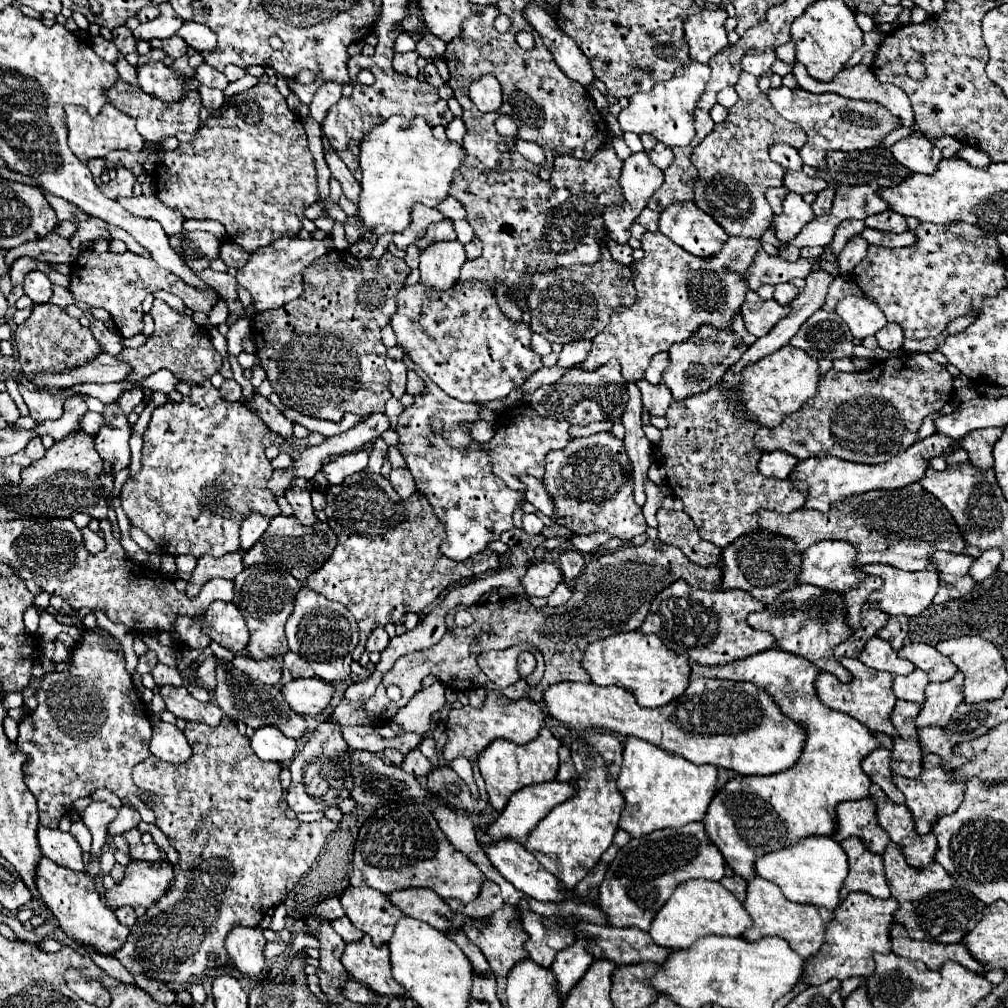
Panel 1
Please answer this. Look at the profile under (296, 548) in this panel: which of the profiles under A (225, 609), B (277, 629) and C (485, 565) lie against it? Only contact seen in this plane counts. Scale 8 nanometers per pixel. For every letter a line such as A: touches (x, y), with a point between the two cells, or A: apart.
A: apart
B: touches (279, 569)
C: touches (330, 555)

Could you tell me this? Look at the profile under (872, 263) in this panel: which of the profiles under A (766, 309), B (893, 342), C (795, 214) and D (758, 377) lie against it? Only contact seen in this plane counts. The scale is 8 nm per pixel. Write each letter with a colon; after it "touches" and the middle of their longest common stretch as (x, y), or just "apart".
A: apart
B: touches (900, 327)
C: apart
D: apart

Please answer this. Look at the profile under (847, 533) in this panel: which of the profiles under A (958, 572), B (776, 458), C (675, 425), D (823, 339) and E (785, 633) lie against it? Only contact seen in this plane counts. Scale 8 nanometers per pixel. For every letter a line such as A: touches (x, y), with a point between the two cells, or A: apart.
A: touches (942, 551)
B: apart
C: touches (775, 511)
D: apart
E: apart

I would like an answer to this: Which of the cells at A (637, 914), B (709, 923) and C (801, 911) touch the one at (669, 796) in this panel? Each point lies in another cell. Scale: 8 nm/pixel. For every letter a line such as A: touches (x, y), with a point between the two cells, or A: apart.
A: touches (667, 828)
B: apart
C: apart

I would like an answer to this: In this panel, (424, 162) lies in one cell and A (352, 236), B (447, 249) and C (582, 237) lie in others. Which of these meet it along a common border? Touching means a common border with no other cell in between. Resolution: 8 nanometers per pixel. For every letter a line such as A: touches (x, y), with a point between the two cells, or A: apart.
A: touches (358, 227)
B: apart
C: touches (454, 175)

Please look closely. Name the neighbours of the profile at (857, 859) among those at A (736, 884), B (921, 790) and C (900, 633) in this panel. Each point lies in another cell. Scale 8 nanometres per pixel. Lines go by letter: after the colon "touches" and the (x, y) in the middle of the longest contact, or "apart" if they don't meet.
A: apart
B: apart
C: apart

